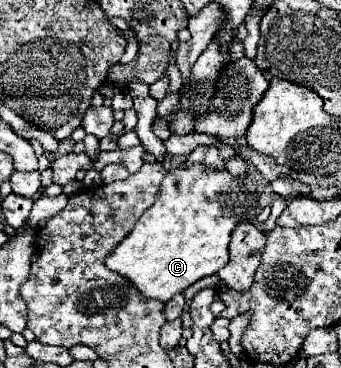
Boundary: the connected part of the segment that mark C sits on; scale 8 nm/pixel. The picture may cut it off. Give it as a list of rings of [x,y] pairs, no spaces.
[[[200,163],[178,167],[164,177],[158,199],[138,219],[132,233],[106,257],[106,265],[128,277],[146,297],[166,303],[198,279],[228,265],[230,235],[238,223],[256,219],[260,211],[258,195],[266,191],[266,185],[266,179],[234,177],[228,171],[204,169]]]

